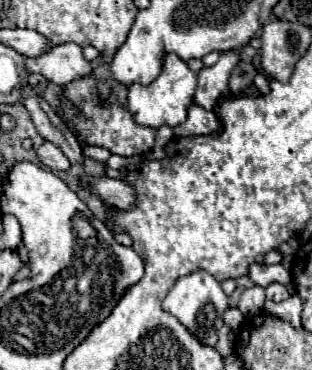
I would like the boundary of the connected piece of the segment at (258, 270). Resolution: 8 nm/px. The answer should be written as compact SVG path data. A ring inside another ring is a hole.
M250 265L250 275L252 283L260 287L268 287L270 283L282 283L288 285L292 275L282 267L282 265Z

